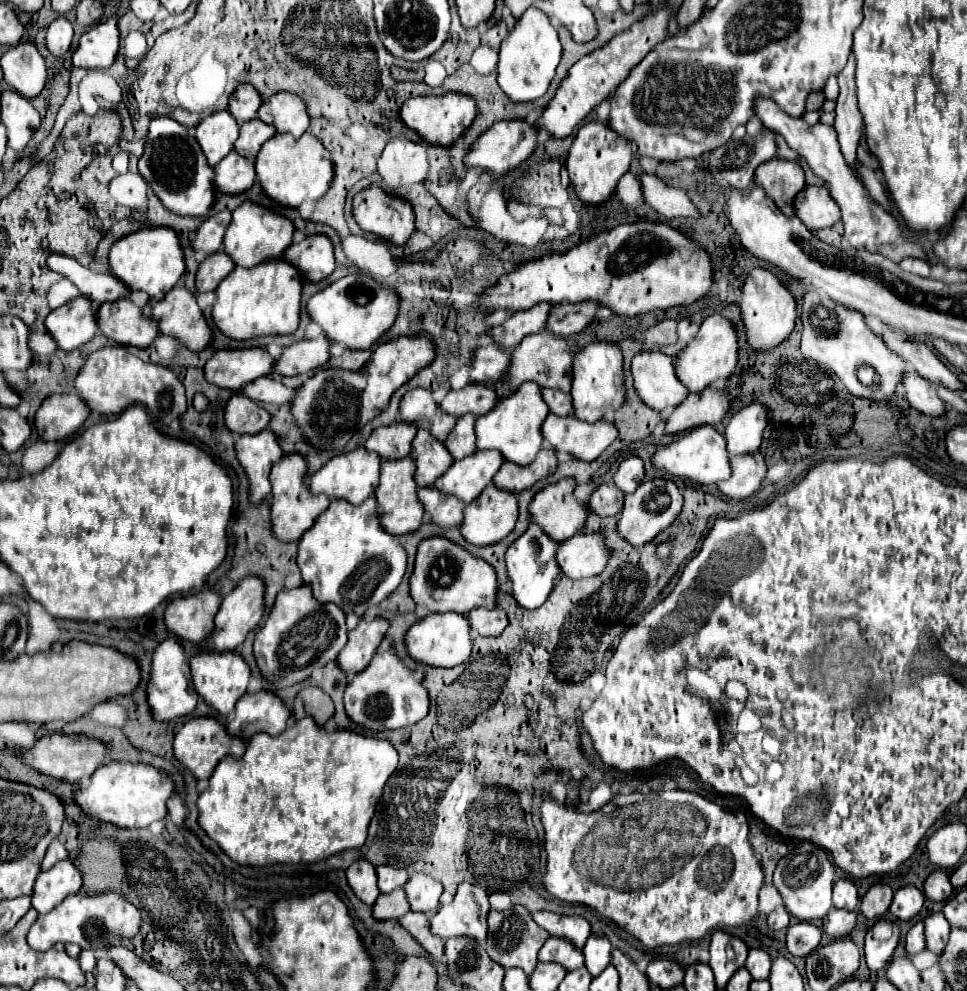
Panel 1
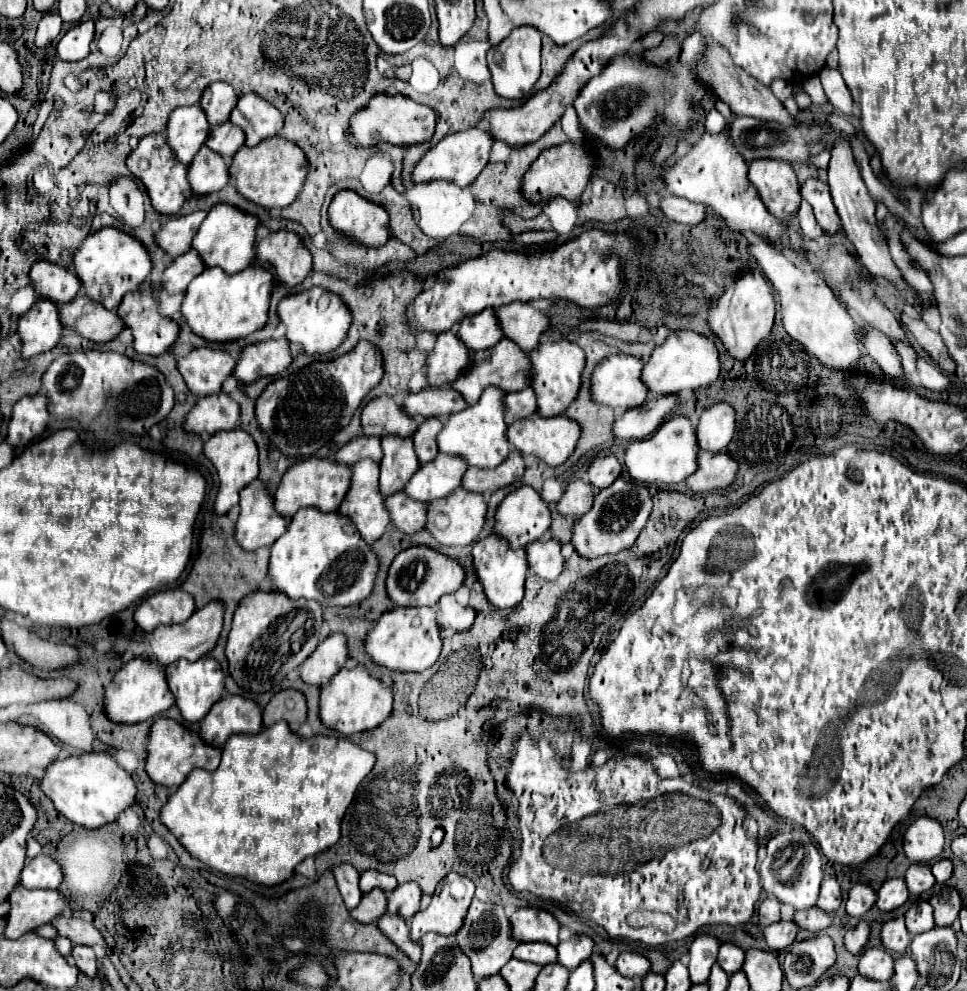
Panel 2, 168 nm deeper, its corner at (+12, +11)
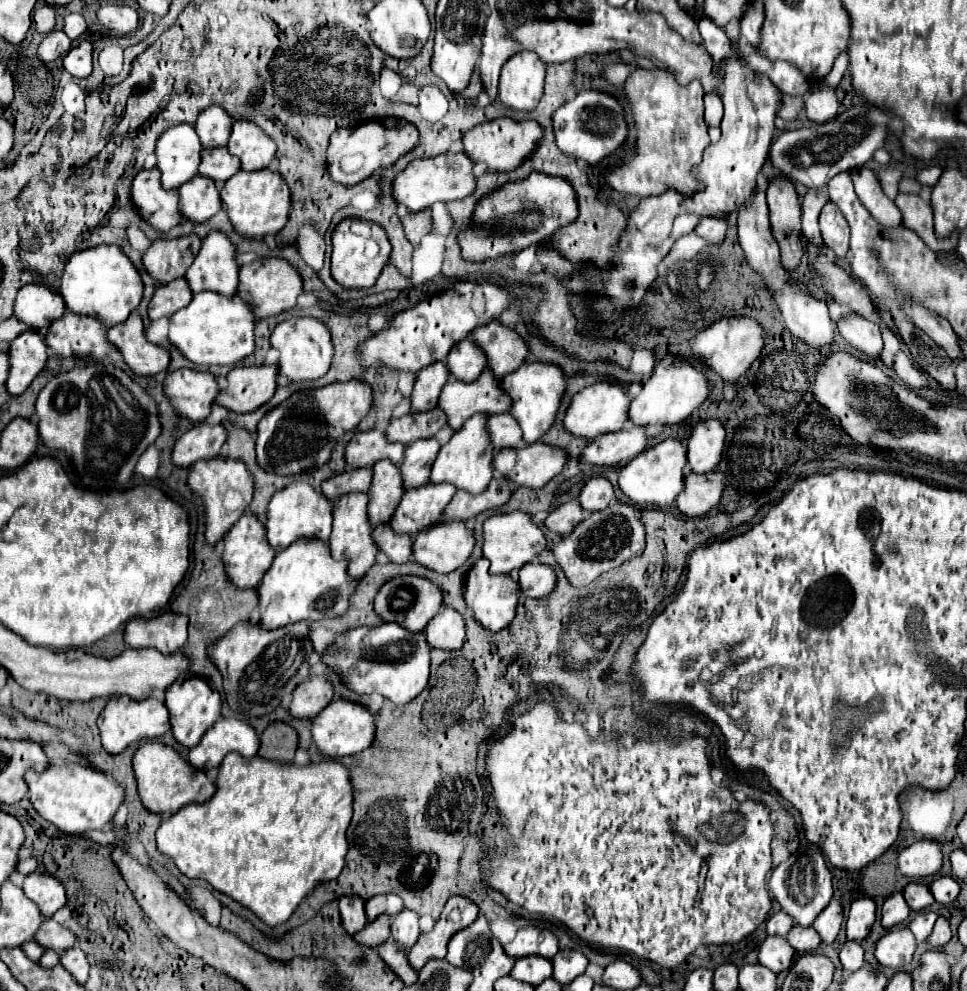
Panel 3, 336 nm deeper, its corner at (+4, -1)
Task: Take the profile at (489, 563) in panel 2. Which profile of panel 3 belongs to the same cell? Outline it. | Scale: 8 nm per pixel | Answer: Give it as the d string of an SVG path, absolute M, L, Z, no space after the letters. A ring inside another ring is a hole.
M481 557L465 577L465 587L463 587L463 599L465 605L473 611L473 617L477 623L481 623L489 631L501 631L505 629L511 619L515 617L515 607L517 607L517 581L511 575L489 575L489 561Z

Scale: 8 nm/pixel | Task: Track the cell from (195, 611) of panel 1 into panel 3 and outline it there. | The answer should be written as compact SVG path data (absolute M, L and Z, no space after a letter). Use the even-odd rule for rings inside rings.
M165 611L155 617L141 617L127 623L123 641L131 649L153 647L163 655L171 655L183 649L187 641L187 623L185 615Z

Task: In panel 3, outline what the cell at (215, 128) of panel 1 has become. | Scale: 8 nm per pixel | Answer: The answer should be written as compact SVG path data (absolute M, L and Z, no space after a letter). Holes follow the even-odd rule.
M177 125L167 129L155 145L157 169L161 171L163 189L177 189L197 175L197 163L201 161L201 143L193 125Z

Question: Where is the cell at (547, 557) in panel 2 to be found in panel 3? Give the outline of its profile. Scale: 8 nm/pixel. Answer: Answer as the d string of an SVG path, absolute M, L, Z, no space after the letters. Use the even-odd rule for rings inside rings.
M533 561L533 563L527 563L525 567L519 569L517 583L519 583L519 589L525 597L539 599L539 597L545 597L553 591L555 573L551 567Z

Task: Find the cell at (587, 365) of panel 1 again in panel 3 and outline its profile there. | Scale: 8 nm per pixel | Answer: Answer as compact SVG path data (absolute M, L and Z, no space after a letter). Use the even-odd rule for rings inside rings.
M523 363L517 371L507 373L501 379L501 387L503 391L511 397L511 417L519 423L521 431L523 431L523 441L525 443L535 443L537 439L541 439L541 435L545 435L545 431L549 431L549 423L553 423L555 413L559 409L559 401L561 395L565 391L565 375L559 367L555 365L547 365L547 363Z

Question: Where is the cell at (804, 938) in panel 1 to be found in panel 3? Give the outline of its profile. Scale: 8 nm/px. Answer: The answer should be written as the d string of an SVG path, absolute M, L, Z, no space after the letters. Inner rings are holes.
M767 937L759 949L759 963L773 973L781 973L793 963L793 947L785 937Z

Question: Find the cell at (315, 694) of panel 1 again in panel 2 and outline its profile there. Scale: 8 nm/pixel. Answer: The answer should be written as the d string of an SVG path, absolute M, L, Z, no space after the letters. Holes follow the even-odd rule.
M285 689L273 695L273 699L263 709L263 725L269 727L277 721L291 723L297 731L307 721L307 699L297 689Z

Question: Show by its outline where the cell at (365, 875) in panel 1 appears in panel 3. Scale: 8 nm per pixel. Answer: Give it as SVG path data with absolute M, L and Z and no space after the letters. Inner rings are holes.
M341 897L339 899L339 911L341 911L341 923L343 929L349 935L355 935L367 925L367 915L365 915L365 901L361 897Z

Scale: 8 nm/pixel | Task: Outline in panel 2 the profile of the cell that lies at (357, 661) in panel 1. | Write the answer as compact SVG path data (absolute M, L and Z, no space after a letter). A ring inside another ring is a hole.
M331 633L301 665L301 679L319 685L327 683L339 669L345 667L347 655L347 637L343 633Z

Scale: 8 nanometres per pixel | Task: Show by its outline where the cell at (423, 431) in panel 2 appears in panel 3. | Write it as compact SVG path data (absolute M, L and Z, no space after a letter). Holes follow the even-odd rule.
M435 437L411 443L405 449L405 457L399 467L405 489L421 487L421 485L429 483L429 467L433 465L437 451L439 451L439 441Z

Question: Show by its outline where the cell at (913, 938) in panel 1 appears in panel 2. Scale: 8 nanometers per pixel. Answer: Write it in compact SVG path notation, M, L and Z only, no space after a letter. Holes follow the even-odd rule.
M903 915L895 917L895 919L889 919L883 925L881 941L883 941L883 947L889 949L889 951L895 951L895 953L905 953L907 951L907 947L909 947L909 931L907 931Z

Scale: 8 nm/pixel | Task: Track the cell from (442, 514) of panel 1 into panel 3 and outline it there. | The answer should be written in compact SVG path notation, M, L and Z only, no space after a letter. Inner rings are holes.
M389 525L375 527L371 535L373 535L373 541L375 541L377 549L381 553L385 553L391 563L407 563L407 561L411 561L409 543L413 543L413 537L397 535L397 533L391 531Z

